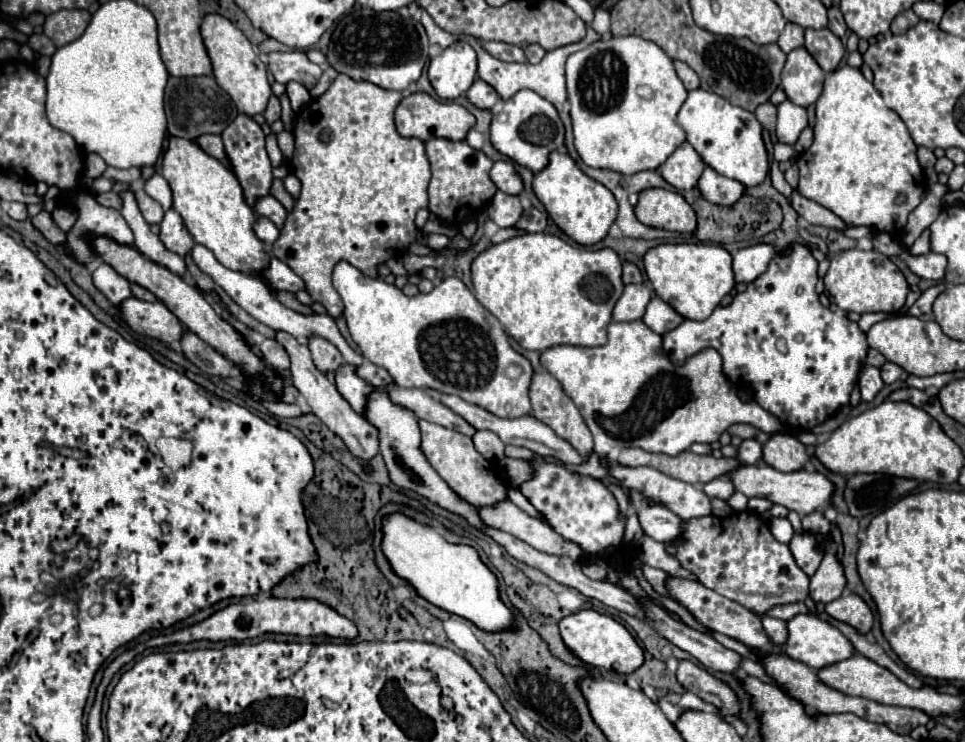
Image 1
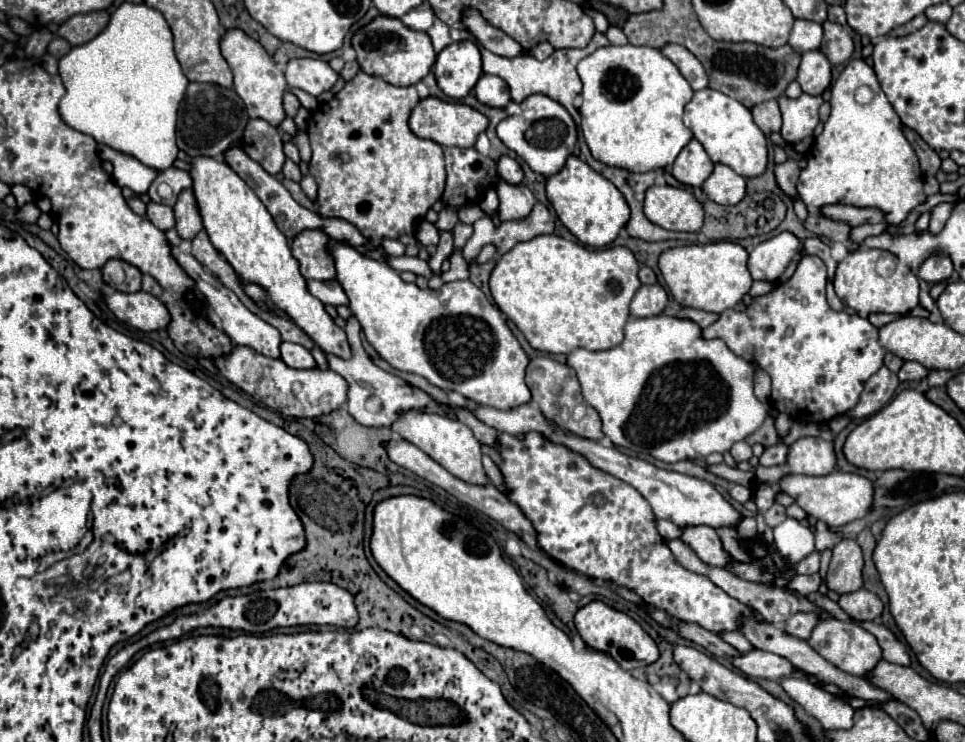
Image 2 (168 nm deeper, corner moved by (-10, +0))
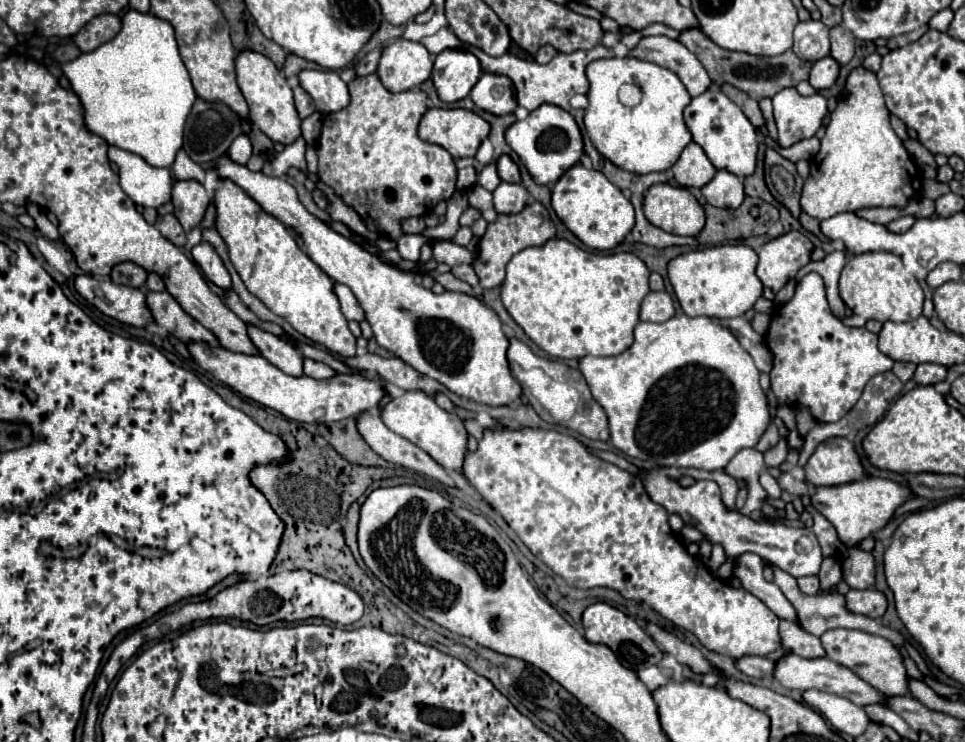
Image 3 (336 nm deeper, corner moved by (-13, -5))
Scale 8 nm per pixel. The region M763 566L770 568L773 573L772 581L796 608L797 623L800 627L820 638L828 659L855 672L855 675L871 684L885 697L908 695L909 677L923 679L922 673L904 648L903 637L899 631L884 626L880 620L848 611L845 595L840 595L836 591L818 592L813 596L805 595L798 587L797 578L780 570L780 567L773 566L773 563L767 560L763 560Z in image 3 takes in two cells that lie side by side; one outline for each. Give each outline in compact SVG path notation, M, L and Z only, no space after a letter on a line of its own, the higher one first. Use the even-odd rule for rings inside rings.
M763 560L763 566L765 568L770 568L773 573L773 582L778 588L783 592L784 597L790 601L790 604L796 608L797 613L797 623L807 631L816 637L820 638L821 635L824 635L829 629L856 629L860 631L866 631L866 633L872 633L872 635L879 635L879 637L885 637L889 639L897 649L900 650L900 654L903 655L903 663L907 670L909 677L913 679L922 680L922 673L917 668L916 664L912 661L911 657L907 653L907 650L904 648L903 637L901 633L891 627L884 626L881 624L880 620L872 619L866 615L860 615L856 613L851 613L846 607L845 595L840 595L836 591L829 592L818 592L816 595L810 596L802 593L798 587L797 578L792 577L786 573L786 571L780 570L780 567L773 566L773 563Z
M837 628L829 629L821 635L820 642L828 659L855 672L855 675L871 684L885 697L909 694L909 675L903 663L903 655L889 639L866 633L866 631Z

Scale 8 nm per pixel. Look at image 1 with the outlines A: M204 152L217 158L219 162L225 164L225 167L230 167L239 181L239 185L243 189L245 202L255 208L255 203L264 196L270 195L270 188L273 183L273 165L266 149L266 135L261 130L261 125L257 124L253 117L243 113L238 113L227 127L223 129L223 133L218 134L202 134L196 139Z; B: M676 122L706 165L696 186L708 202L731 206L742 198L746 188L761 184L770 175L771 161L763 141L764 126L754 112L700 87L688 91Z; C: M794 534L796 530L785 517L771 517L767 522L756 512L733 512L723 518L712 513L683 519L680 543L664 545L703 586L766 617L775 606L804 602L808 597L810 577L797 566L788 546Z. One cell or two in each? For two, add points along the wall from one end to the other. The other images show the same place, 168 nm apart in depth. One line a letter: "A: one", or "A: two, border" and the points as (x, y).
A: two, border (220, 135), (224, 154), (230, 166)
B: two, border (706, 166), (709, 165), (718, 173), (740, 181), (746, 187)
C: two, border (768, 521), (770, 532), (779, 541), (787, 545)

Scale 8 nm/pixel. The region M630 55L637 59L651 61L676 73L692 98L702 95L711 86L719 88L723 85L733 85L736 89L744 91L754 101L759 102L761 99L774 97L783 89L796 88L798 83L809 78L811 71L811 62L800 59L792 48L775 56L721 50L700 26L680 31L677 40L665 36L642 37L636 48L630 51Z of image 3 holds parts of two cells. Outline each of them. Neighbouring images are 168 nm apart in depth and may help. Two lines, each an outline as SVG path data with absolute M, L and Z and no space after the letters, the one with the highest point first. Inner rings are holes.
M700 26L690 27L679 32L677 40L685 45L691 53L696 55L704 69L710 76L713 86L733 85L744 91L751 99L759 102L761 99L771 98L786 88L796 88L798 83L807 80L811 71L811 62L806 62L796 56L791 49L781 55L759 56L745 52L721 50L716 43L702 31Z
M642 37L636 48L630 51L630 55L676 73L692 98L702 95L713 86L710 76L696 55L674 38Z

